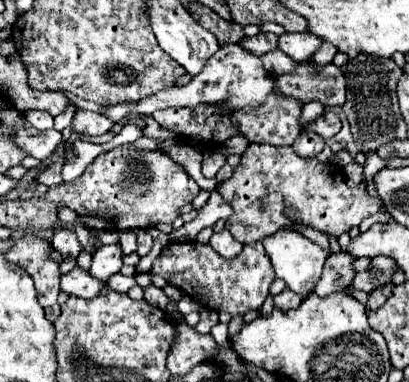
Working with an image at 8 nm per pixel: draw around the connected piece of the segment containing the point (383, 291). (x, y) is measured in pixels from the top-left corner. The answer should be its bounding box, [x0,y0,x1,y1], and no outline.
[367,284,393,310]

